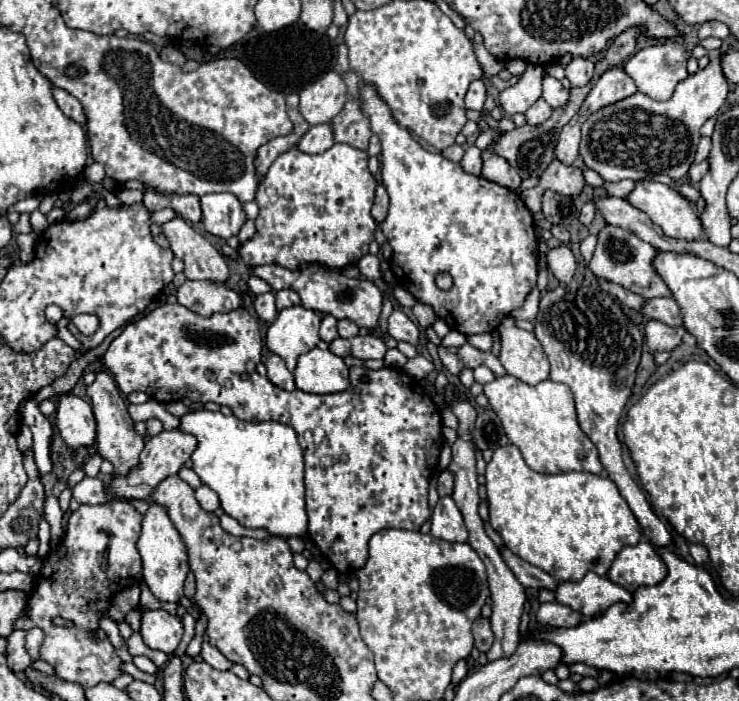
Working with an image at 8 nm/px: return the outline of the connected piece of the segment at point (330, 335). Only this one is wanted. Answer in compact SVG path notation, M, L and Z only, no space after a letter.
M325 316L323 318L323 322L321 322L321 332L319 332L319 336L321 336L321 340L323 342L333 342L339 334L337 334L337 318L333 318L333 316Z

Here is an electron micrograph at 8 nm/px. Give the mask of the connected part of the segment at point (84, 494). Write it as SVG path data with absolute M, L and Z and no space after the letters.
M85 476L75 488L73 488L73 498L79 504L107 504L107 486L99 478L89 478Z

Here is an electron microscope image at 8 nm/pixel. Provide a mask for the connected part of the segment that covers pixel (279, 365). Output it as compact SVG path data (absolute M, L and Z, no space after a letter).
M271 354L271 356L267 358L265 368L267 368L267 378L269 378L275 386L279 386L279 388L283 388L283 390L287 390L287 392L295 390L295 378L293 378L293 374L287 370L285 362L283 362L277 354Z

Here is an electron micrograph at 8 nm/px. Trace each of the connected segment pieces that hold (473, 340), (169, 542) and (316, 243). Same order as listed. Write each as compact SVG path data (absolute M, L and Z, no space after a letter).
M475 334L475 336L469 336L467 342L481 352L489 352L491 346L495 344L495 336L493 334Z
M151 502L147 514L143 516L143 530L137 548L143 560L143 580L153 596L161 602L179 602L183 596L183 582L189 574L189 552L163 506Z
M333 144L323 154L305 154L291 148L277 156L259 184L255 198L259 204L257 234L241 244L241 258L249 266L279 264L289 270L315 262L327 268L355 264L367 254L377 226L371 218L375 186L363 150L349 144Z

